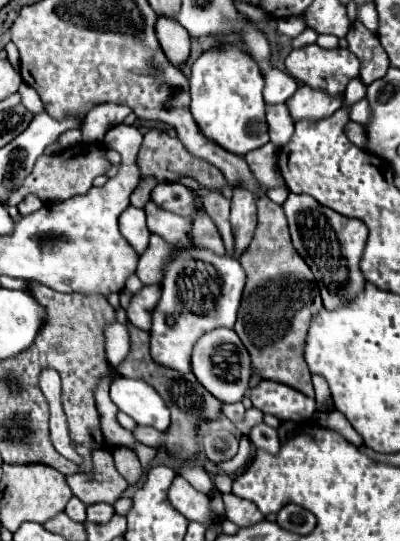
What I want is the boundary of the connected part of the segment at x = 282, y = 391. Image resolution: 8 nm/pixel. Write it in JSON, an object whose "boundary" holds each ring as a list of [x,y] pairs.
{"boundary":[[[260,381],[250,391],[252,405],[262,413],[270,413],[280,421],[306,421],[314,417],[314,399],[274,381]]]}

